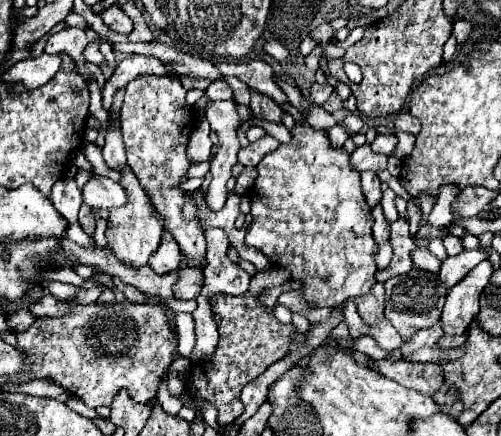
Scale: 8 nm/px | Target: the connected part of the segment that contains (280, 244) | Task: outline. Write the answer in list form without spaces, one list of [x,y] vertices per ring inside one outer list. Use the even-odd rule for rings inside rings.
[[[308,123],[296,125],[294,141],[280,145],[276,151],[262,157],[258,163],[258,179],[252,197],[252,225],[246,233],[246,245],[260,249],[274,265],[292,273],[292,281],[300,281],[304,299],[316,307],[342,305],[348,297],[370,293],[376,281],[376,243],[372,237],[374,219],[370,205],[360,189],[360,173],[350,169],[348,153],[332,149],[326,131],[314,131]]]

